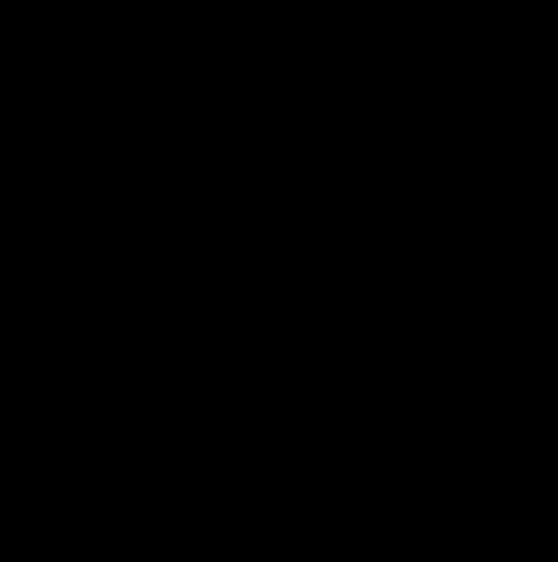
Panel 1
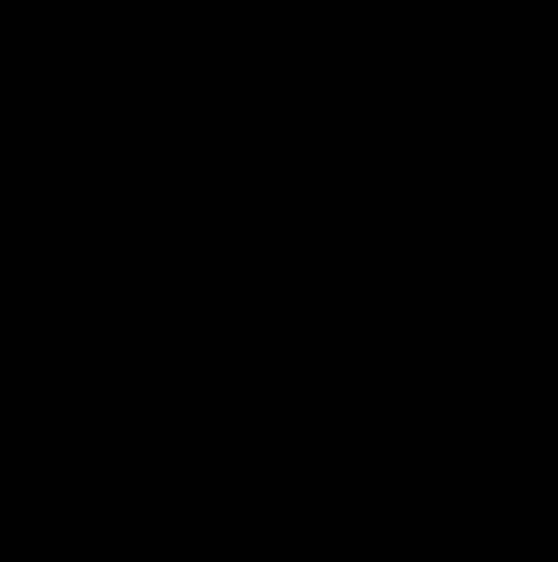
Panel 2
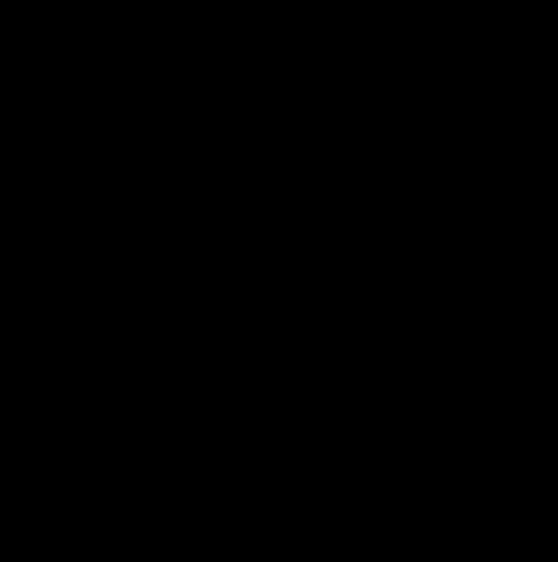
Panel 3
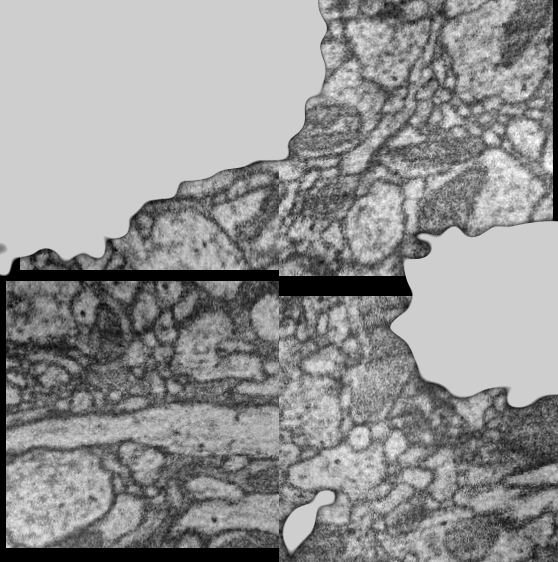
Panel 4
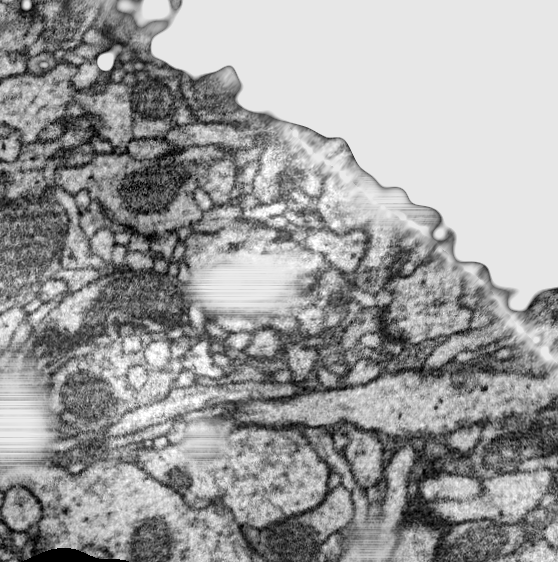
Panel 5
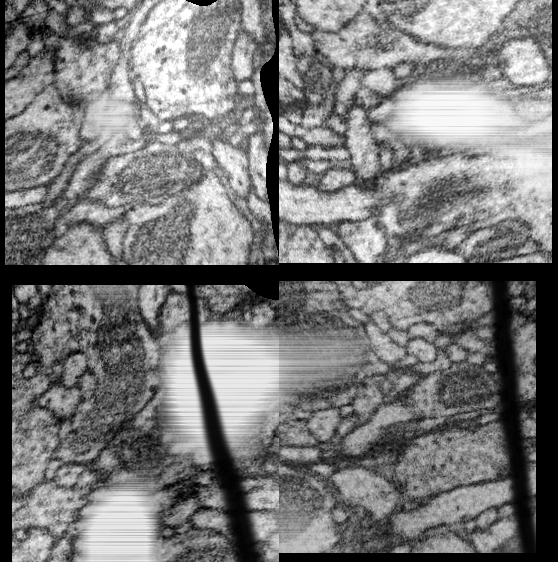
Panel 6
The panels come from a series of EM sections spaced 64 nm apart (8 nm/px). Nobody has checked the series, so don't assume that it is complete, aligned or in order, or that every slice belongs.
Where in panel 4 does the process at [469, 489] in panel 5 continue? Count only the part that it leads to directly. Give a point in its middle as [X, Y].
[202, 488]

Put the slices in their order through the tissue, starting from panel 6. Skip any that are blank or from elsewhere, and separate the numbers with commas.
6, 4, 5

